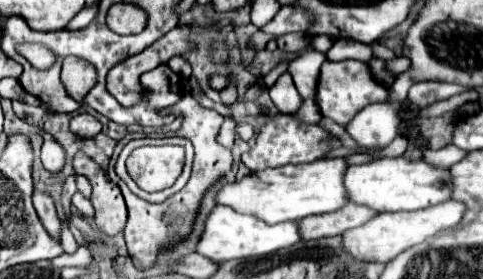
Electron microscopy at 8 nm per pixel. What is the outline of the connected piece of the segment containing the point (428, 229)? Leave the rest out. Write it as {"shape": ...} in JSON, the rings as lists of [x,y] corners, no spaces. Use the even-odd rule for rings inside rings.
{"shape":[[[445,201],[445,203],[437,203],[435,207],[417,209],[417,211],[377,213],[373,219],[369,219],[369,223],[363,223],[361,227],[345,231],[341,235],[341,239],[343,239],[341,245],[343,245],[345,253],[353,255],[353,259],[387,263],[393,257],[397,257],[401,251],[405,251],[417,243],[423,243],[427,237],[459,225],[463,213],[465,213],[465,205],[461,205],[459,201]]]}

